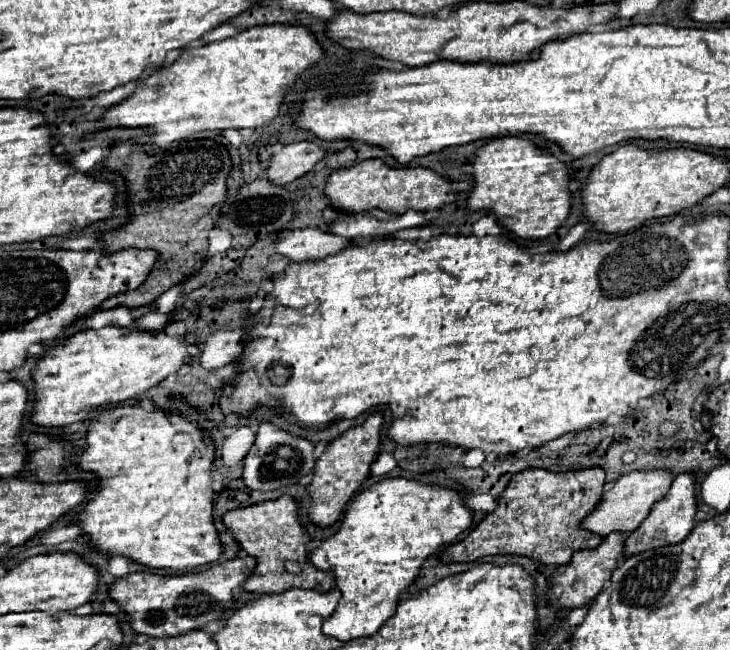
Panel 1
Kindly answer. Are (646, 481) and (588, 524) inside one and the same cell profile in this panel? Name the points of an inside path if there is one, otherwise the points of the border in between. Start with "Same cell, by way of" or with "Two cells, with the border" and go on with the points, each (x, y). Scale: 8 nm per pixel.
Same cell, by way of (615, 515)

